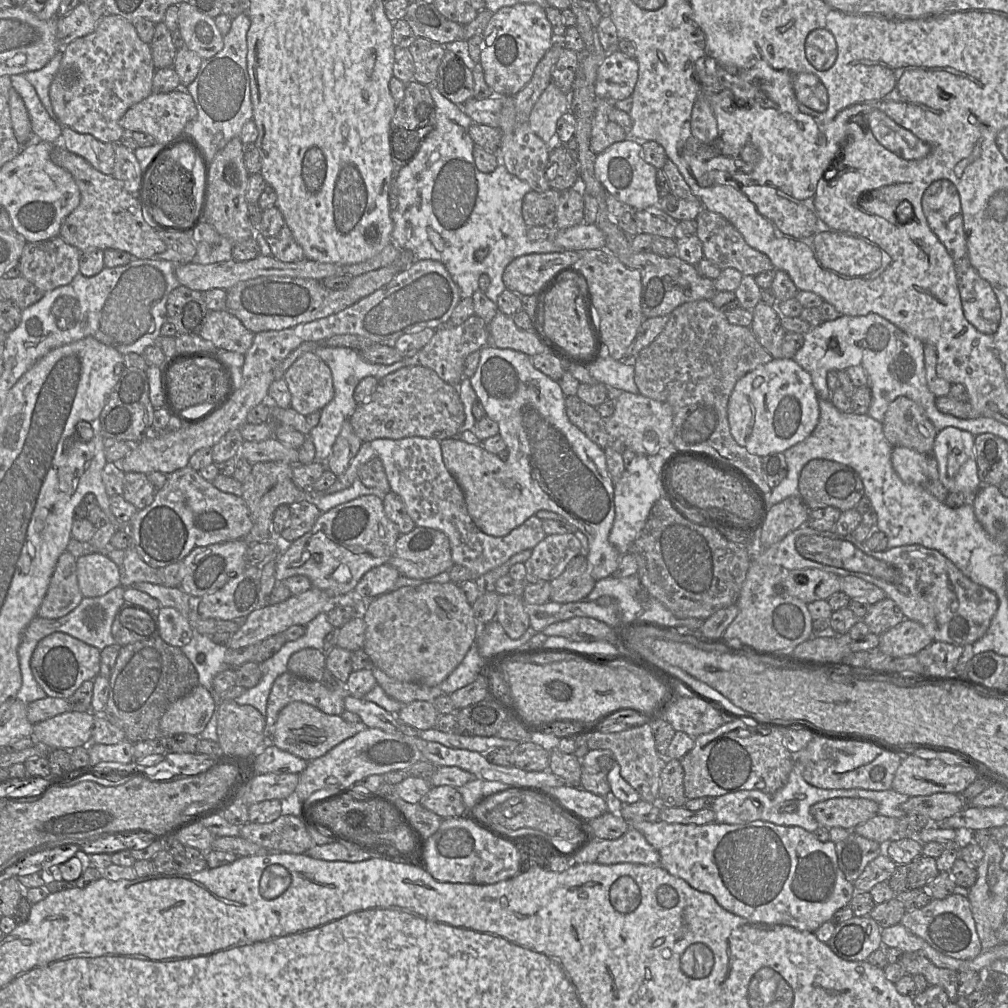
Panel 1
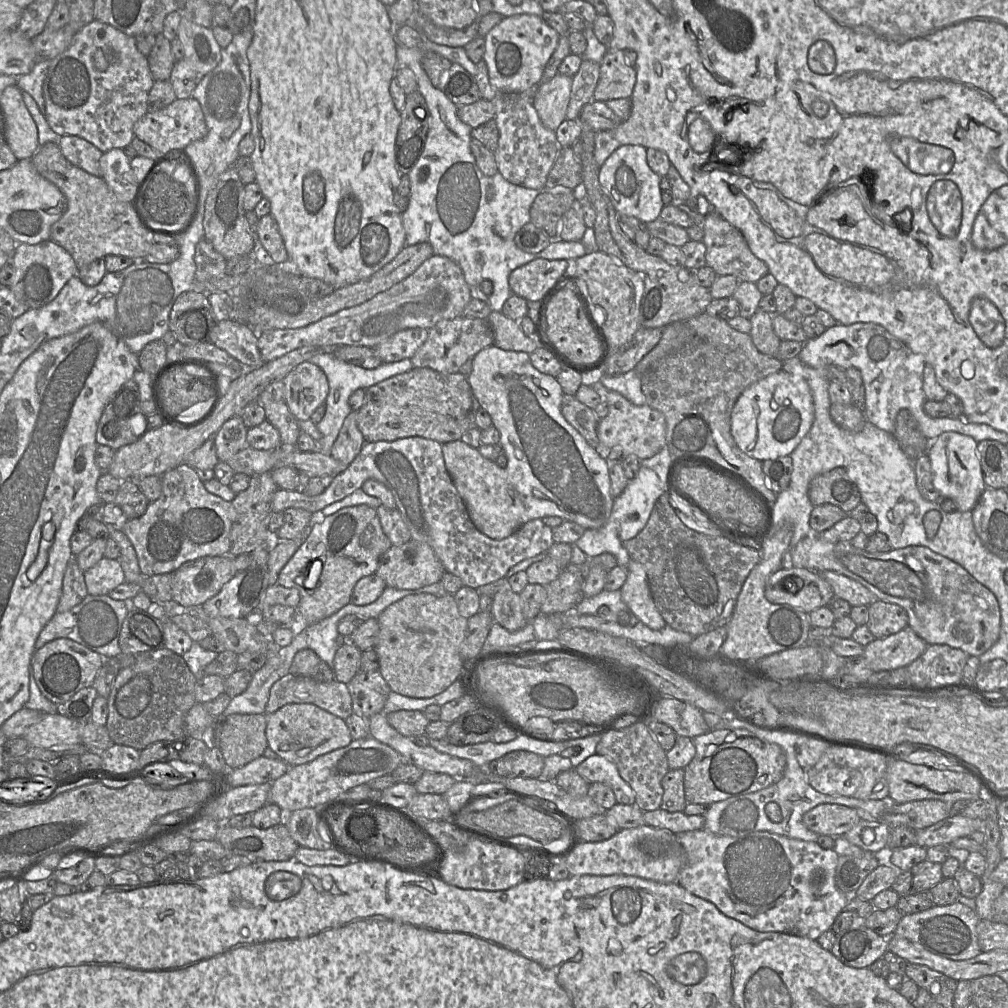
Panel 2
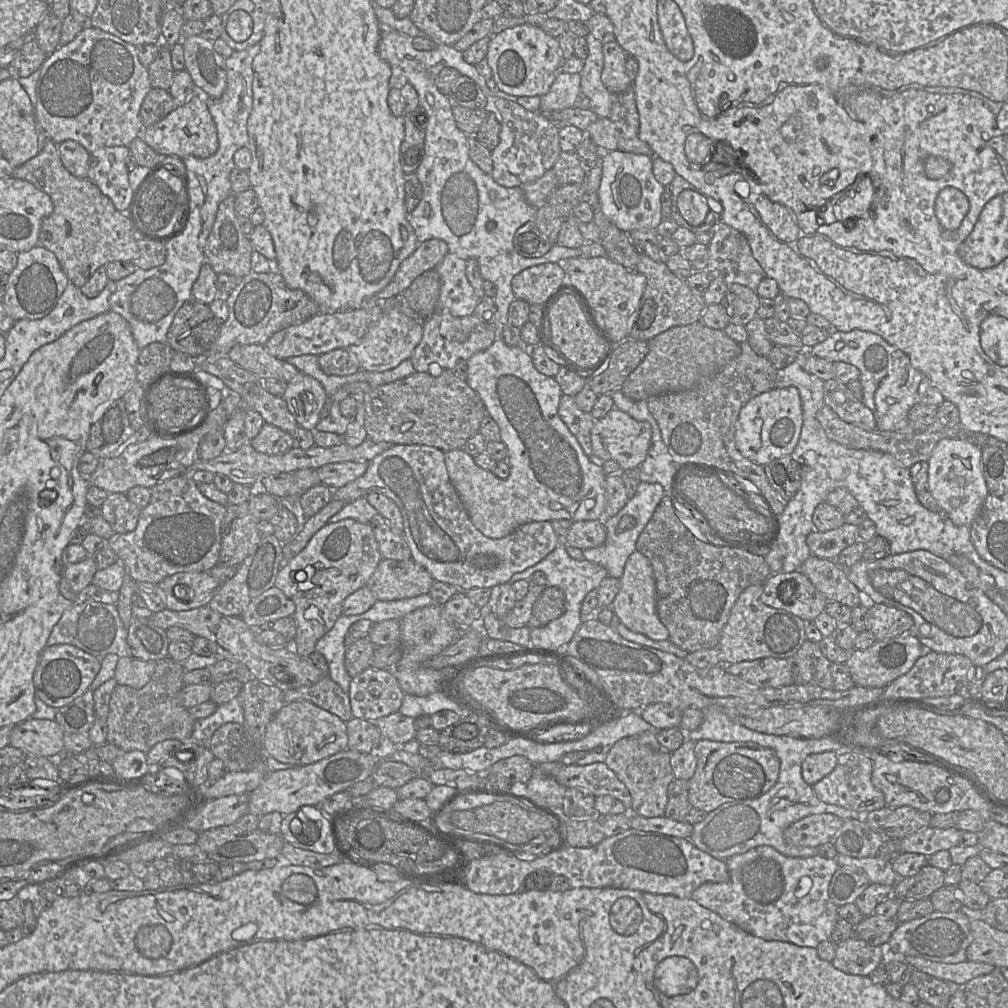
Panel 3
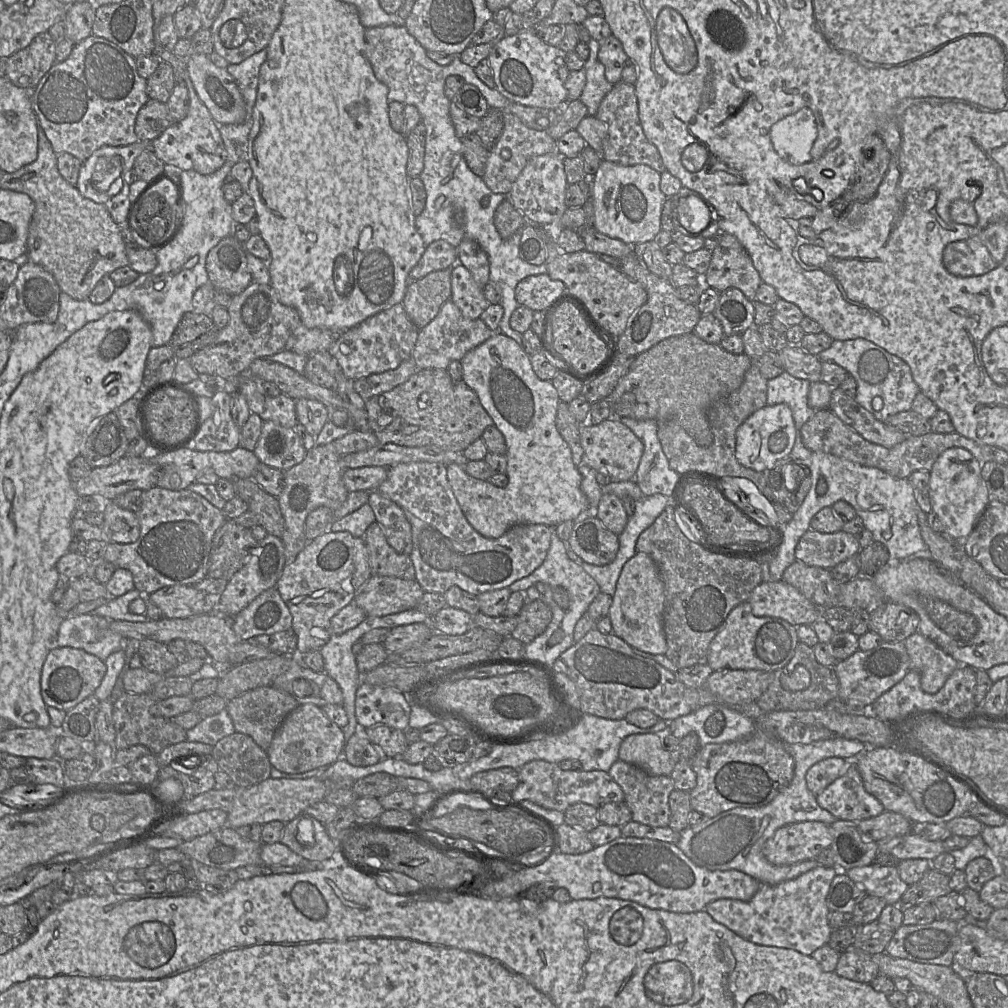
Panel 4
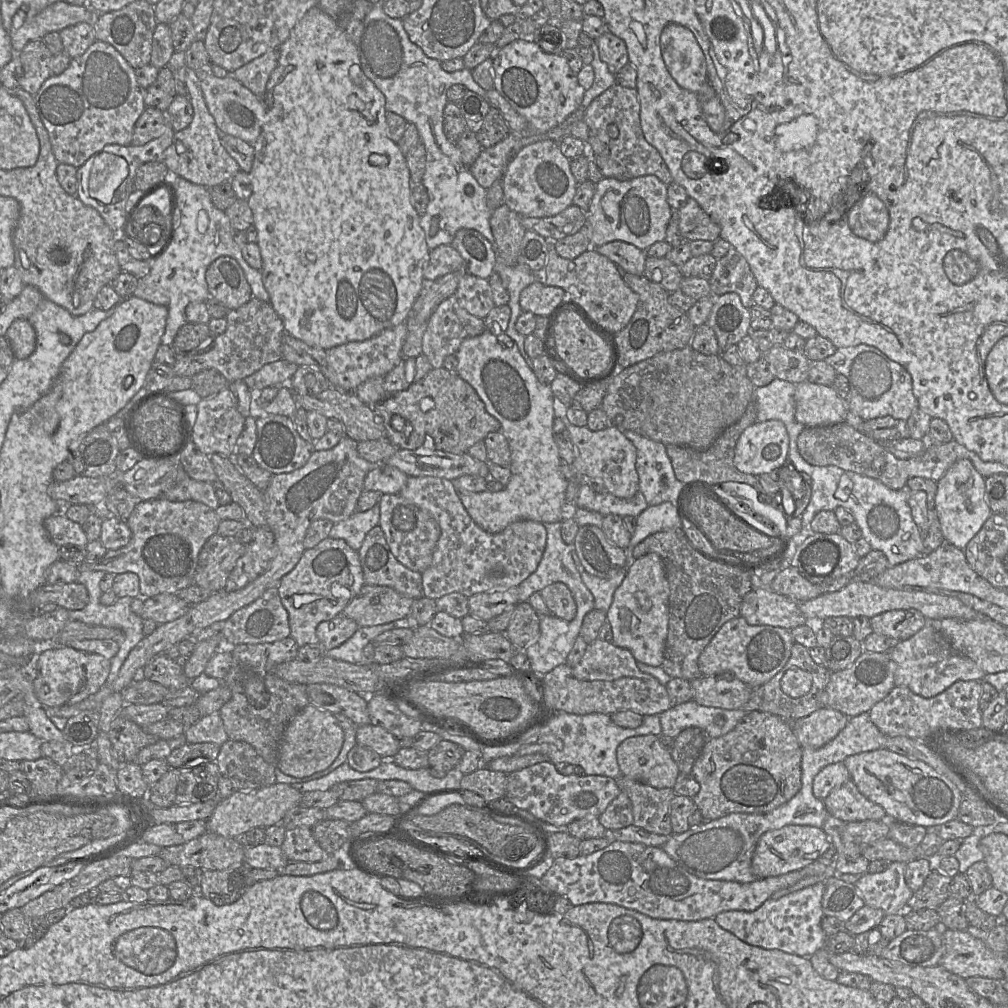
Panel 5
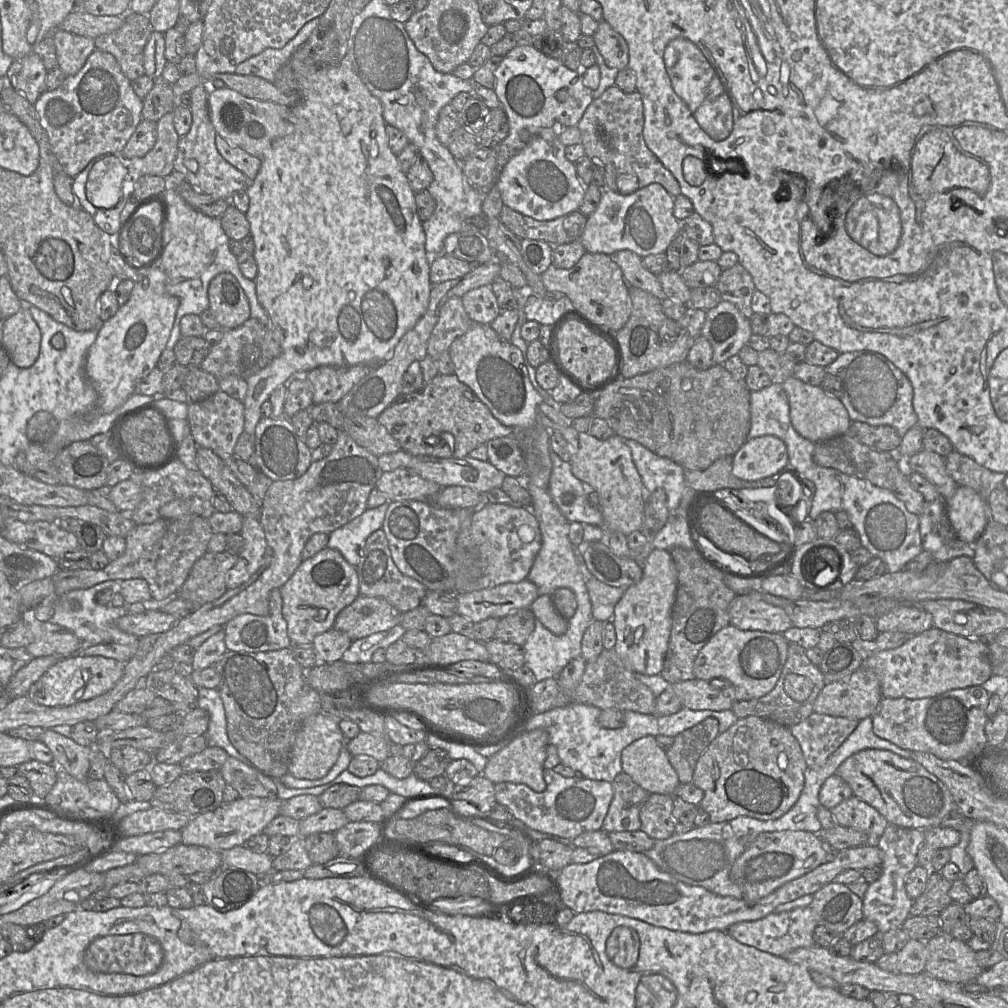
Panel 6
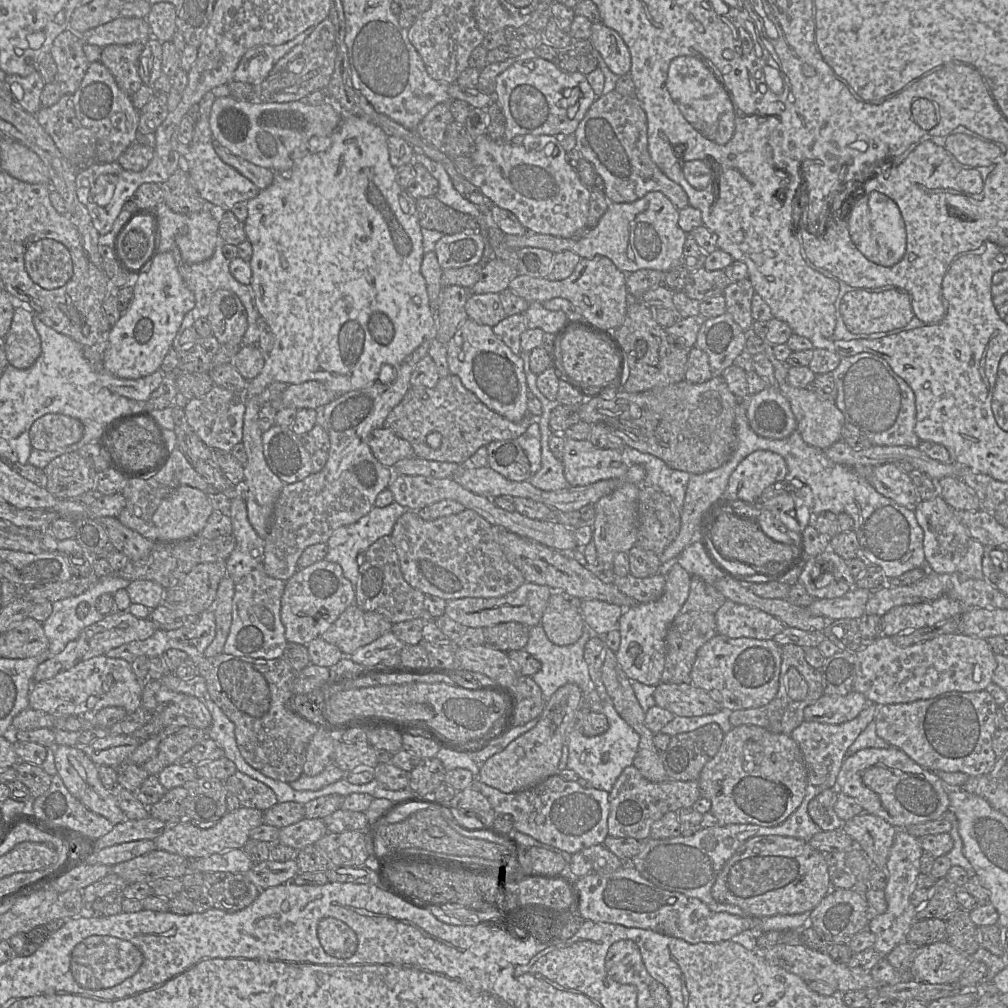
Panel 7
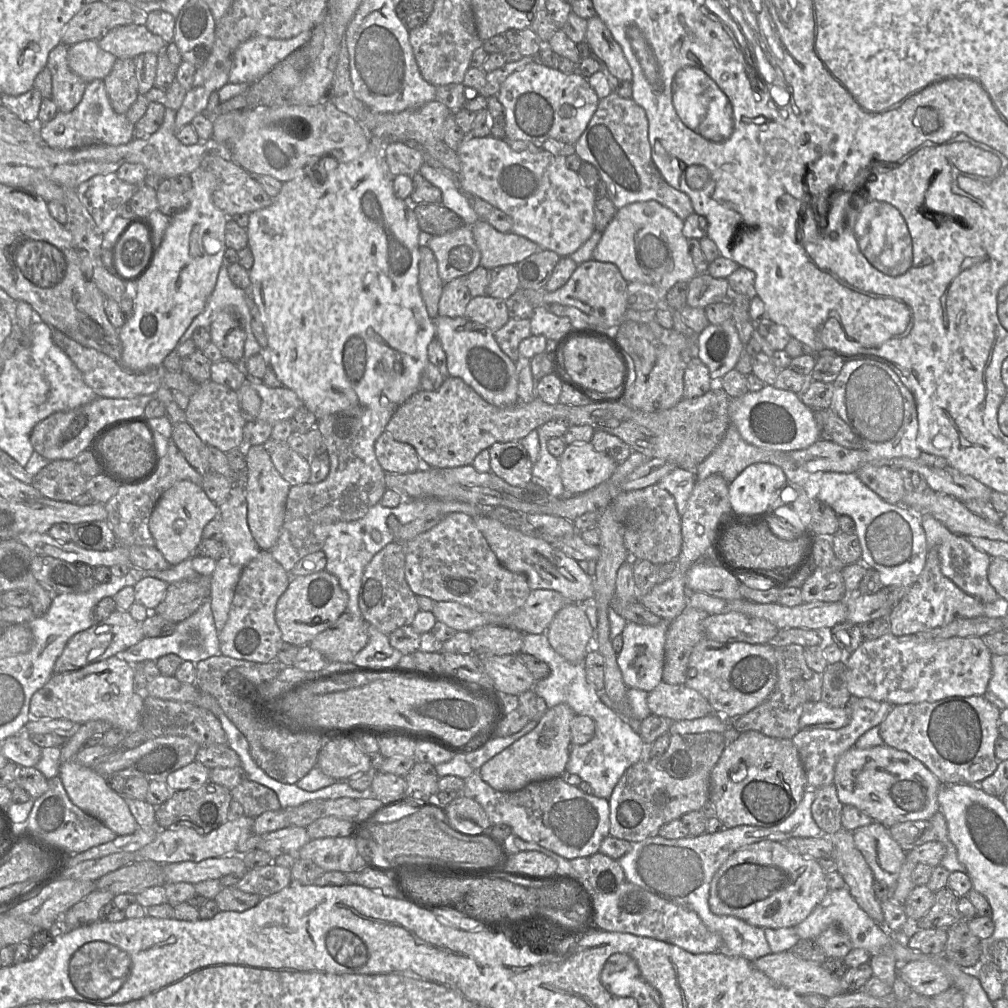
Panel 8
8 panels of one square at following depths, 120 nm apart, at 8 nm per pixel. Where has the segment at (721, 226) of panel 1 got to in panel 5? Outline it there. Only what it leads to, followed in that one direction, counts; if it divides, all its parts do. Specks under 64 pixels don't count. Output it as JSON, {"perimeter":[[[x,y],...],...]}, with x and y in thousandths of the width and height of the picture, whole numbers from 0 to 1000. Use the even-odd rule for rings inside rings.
{"perimeter":[[[728,245],[710,259],[703,282],[708,295],[727,290],[733,293],[739,306],[749,303],[747,291],[752,285],[751,278],[740,257]]]}

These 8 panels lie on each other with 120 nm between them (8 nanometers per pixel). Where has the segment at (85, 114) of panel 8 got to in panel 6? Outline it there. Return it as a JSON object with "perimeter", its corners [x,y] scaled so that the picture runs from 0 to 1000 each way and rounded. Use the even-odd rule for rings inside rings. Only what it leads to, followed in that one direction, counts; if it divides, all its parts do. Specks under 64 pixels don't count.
{"perimeter":[[[94,49],[76,73],[67,75],[57,88],[44,90],[34,105],[61,169],[73,177],[93,157],[103,153],[121,152],[141,119],[142,99],[133,91],[130,80],[122,73],[114,57],[107,52]]]}

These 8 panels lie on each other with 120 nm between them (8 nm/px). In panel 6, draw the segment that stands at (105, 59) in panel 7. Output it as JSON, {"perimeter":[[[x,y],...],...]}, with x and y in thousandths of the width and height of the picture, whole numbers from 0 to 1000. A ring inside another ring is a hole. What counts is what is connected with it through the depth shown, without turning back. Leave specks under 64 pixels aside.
{"perimeter":[[[126,12],[122,15],[122,24],[115,31],[102,34],[93,39],[95,49],[111,54],[116,60],[122,73],[131,81],[144,73],[143,48],[153,31],[148,14]]]}

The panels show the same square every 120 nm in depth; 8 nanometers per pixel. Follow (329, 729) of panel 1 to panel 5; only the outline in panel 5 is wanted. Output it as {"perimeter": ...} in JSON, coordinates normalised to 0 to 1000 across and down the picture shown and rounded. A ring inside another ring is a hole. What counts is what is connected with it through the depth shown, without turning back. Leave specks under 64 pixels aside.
{"perimeter":[[[306,698],[286,717],[281,727],[274,761],[282,768],[300,772],[326,761],[336,749],[341,725],[332,710]]]}

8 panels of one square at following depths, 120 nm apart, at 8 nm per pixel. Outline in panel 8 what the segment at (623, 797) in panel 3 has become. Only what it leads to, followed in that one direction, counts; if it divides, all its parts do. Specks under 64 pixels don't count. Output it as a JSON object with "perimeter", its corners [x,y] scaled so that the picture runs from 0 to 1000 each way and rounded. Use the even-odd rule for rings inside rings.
{"perimeter":[[[471,765],[461,773],[459,789],[474,796],[488,818],[502,817],[522,835],[532,836],[563,852],[592,846],[599,831],[605,828],[604,794],[579,787],[556,770],[525,777],[519,783],[497,786],[489,783]]]}

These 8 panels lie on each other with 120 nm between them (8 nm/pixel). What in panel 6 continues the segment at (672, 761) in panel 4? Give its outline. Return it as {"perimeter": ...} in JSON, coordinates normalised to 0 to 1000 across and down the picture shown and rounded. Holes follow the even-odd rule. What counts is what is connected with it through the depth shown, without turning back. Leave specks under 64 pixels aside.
{"perimeter":[[[639,730],[620,741],[616,747],[617,765],[644,787],[670,790],[675,775],[649,730]]]}

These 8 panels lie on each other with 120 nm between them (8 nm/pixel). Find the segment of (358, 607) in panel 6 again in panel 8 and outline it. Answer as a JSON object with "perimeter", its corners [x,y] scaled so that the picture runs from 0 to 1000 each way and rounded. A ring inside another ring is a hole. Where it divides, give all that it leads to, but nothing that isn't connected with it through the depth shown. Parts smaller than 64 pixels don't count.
{"perimeter":[[[342,606],[326,623],[306,640],[327,657],[350,658],[351,652],[364,640],[364,617]]]}

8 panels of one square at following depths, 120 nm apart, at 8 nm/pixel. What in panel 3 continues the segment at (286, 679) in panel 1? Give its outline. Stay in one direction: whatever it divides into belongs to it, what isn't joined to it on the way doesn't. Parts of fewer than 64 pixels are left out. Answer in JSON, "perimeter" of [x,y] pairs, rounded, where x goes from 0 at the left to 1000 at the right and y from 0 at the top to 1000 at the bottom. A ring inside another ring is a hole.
{"perimeter":[[[320,671],[312,679],[281,687],[282,698],[304,694],[332,708],[341,716],[350,711],[346,689],[326,671]]]}

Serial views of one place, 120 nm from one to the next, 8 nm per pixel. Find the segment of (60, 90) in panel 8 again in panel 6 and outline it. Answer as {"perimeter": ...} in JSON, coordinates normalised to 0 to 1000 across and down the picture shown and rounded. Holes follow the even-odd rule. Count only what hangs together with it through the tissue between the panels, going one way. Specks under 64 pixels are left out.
{"perimeter":[[[56,29],[52,34],[56,45],[59,67],[64,74],[76,73],[95,49],[93,39]]]}

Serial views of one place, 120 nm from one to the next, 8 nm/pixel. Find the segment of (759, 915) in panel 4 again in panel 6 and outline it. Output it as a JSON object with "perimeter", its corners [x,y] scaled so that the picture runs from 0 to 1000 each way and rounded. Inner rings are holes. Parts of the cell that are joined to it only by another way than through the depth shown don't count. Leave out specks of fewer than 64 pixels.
{"perimeter":[[[802,899],[783,904],[766,905],[749,914],[732,915],[725,918],[720,925],[734,936],[767,947],[776,948],[792,940],[808,938],[807,926],[810,919],[811,914],[806,902]]]}

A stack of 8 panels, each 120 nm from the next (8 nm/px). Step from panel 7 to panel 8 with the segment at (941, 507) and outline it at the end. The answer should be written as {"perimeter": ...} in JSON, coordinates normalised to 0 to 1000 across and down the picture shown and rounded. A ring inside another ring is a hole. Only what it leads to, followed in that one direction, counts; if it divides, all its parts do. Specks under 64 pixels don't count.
{"perimeter":[[[918,509],[918,510],[911,510],[911,511],[913,514],[914,521],[918,527],[921,546],[924,544],[929,544],[931,547],[934,567],[936,568],[936,570],[939,572],[940,574],[942,574],[955,587],[971,594],[977,600],[990,601],[992,599],[992,593],[980,576],[980,563],[981,563],[983,553],[979,551],[978,549],[976,549],[975,547],[972,547],[969,544],[967,544],[958,535],[944,529],[934,518],[929,516],[923,510]]]}

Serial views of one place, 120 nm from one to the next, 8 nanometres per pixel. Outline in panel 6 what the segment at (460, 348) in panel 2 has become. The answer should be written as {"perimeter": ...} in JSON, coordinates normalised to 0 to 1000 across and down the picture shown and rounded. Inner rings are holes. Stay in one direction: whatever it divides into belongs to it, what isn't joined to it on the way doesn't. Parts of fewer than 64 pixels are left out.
{"perimeter":[[[457,295],[445,296],[438,305],[435,317],[425,336],[424,352],[433,358],[469,320],[460,307]]]}

